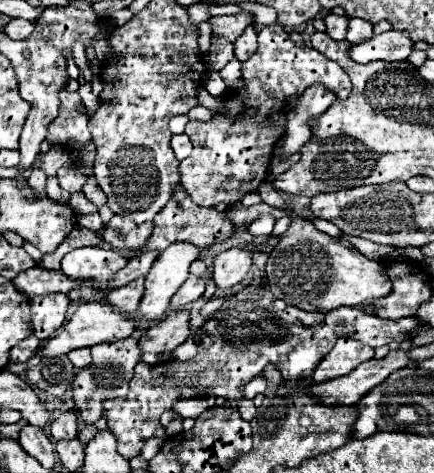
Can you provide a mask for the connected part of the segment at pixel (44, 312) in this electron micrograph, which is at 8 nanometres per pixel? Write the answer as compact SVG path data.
M48 294L30 298L30 316L34 334L40 340L54 336L54 332L64 324L70 298L66 294Z

